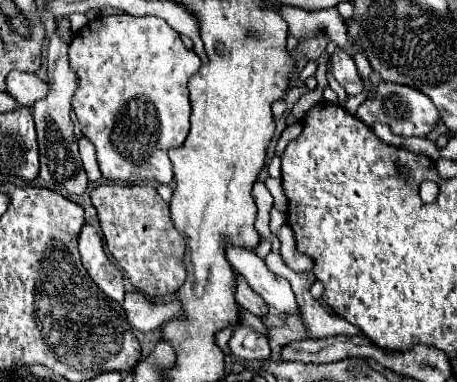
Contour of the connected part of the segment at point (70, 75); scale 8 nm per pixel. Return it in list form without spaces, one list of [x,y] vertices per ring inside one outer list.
[[[55,31],[45,49],[47,57],[47,85],[49,93],[41,101],[33,105],[33,119],[37,129],[37,141],[39,141],[39,179],[43,181],[43,187],[57,191],[61,195],[81,195],[87,189],[87,175],[83,171],[79,151],[77,151],[77,137],[73,133],[73,121],[69,117],[71,113],[71,99],[79,87],[77,73],[69,65],[67,57],[69,41],[61,41],[61,35]]]

